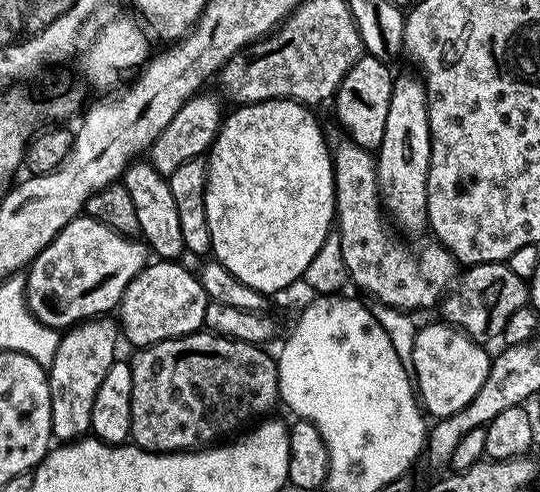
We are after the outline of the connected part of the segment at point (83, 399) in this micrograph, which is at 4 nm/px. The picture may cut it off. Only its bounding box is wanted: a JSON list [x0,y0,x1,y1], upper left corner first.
[47,315,119,442]

